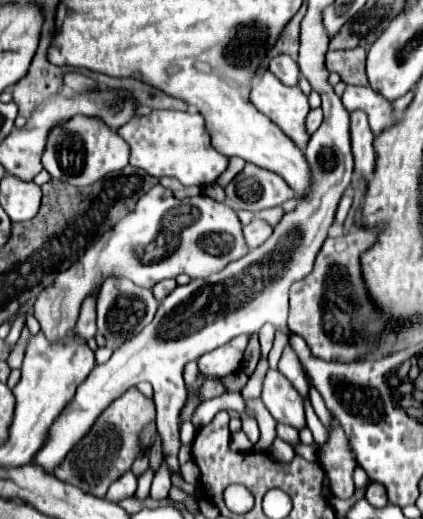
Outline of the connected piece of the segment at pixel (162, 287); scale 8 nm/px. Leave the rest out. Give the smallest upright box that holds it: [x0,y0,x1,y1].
[153,279,177,301]

